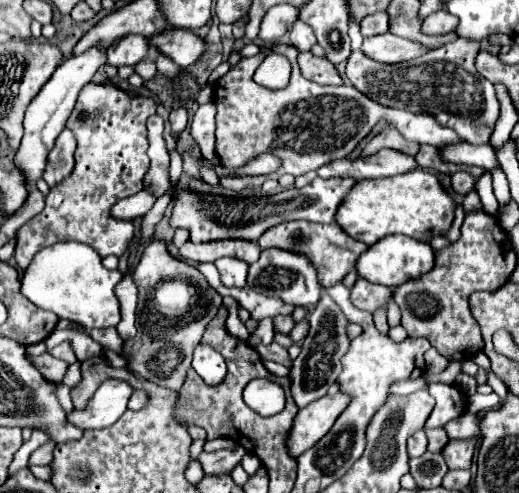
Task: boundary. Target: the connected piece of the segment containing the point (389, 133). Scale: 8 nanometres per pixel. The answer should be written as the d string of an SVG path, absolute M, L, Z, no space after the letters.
M386 128L382 134L378 134L378 136L364 148L362 154L368 156L368 154L374 154L374 152L378 152L378 150L382 150L382 148L394 148L394 150L400 150L400 152L404 152L404 154L408 154L408 156L414 156L414 154L418 152L418 144L404 140L394 128Z

